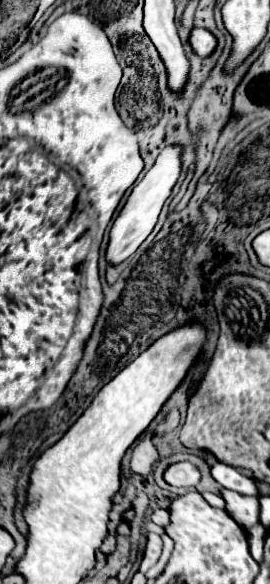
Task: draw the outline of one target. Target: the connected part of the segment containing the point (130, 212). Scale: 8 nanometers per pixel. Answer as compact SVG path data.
M168 146L168 148L162 150L162 154L158 156L156 164L148 170L148 174L134 186L134 190L128 196L124 208L120 210L118 218L112 224L110 242L108 242L108 248L106 248L106 262L110 266L118 266L120 262L124 262L148 238L148 234L156 226L158 214L160 214L166 198L170 196L178 176L180 176L180 146Z

